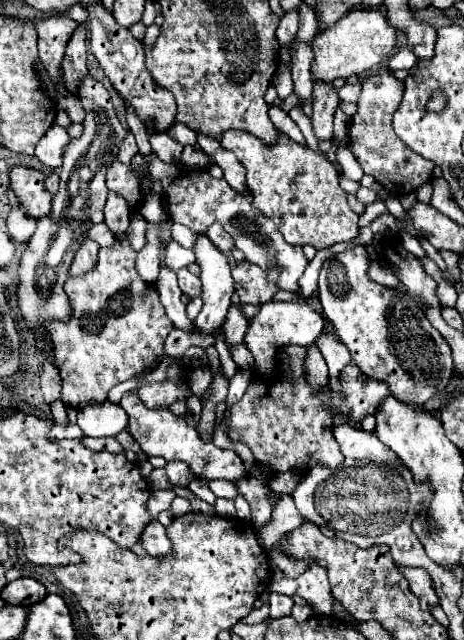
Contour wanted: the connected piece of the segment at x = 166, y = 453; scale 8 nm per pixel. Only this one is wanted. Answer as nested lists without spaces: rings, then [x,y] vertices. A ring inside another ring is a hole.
[[[137,389],[127,391],[123,395],[121,407],[129,415],[129,433],[133,435],[133,439],[141,445],[141,449],[149,457],[159,455],[159,457],[165,457],[167,461],[183,461],[183,463],[189,465],[189,469],[193,471],[193,475],[197,479],[207,479],[207,481],[227,479],[227,481],[235,481],[235,479],[247,477],[247,467],[245,467],[243,459],[235,451],[221,449],[213,441],[203,441],[199,437],[197,429],[187,423],[187,417],[179,417],[171,409],[149,409],[139,399]]]

